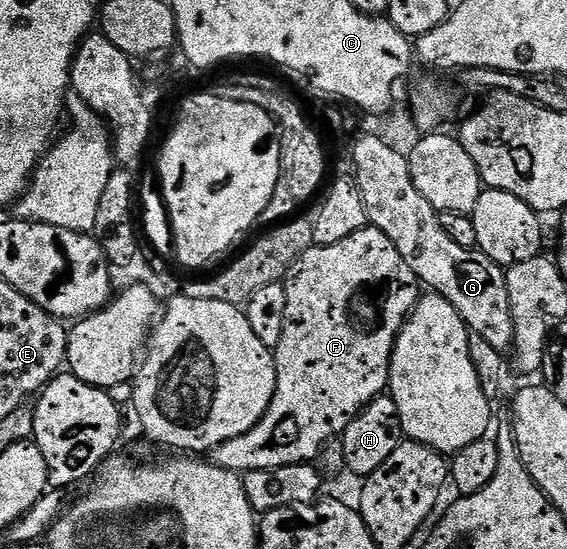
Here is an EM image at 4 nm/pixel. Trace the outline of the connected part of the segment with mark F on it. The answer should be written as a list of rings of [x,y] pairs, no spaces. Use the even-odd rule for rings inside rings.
[[[368,227],[349,235],[341,243],[332,245],[315,245],[305,251],[288,271],[285,278],[287,286],[287,302],[285,303],[285,331],[281,331],[281,343],[277,343],[275,348],[275,370],[277,371],[277,383],[275,384],[275,394],[271,400],[270,407],[265,411],[265,415],[245,435],[237,435],[237,439],[229,439],[221,443],[216,449],[210,450],[209,457],[214,464],[220,465],[222,469],[230,469],[232,473],[240,475],[258,469],[272,469],[273,467],[285,467],[286,465],[301,465],[311,463],[318,458],[320,451],[328,441],[336,435],[342,435],[345,427],[359,414],[360,411],[373,399],[384,396],[391,380],[391,356],[395,350],[395,341],[399,333],[403,330],[403,324],[415,310],[415,304],[421,296],[421,282],[413,275],[409,263],[401,259],[401,251],[389,243],[387,236],[374,227]]]

